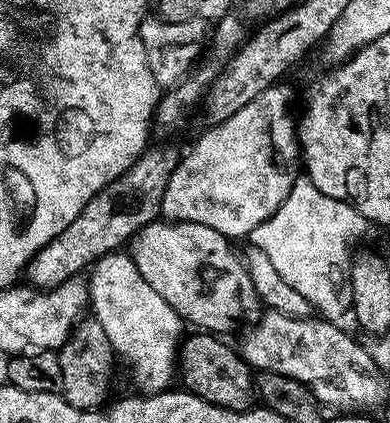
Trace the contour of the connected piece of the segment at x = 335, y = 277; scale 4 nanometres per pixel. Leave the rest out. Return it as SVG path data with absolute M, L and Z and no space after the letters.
M297 176L281 207L252 230L249 240L267 254L282 280L295 288L322 319L341 320L351 306L349 245L365 226L367 219L355 207L323 196L308 176Z

